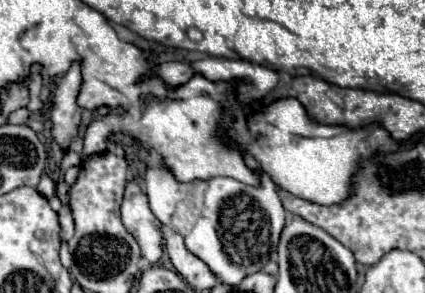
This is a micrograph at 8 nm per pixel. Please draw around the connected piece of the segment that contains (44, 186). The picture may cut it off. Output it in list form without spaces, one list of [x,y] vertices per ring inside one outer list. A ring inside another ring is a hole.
[[[45,170],[43,172],[43,176],[41,176],[41,182],[39,182],[39,186],[37,186],[37,190],[49,200],[51,196],[55,196],[55,180],[51,178],[51,174]]]

